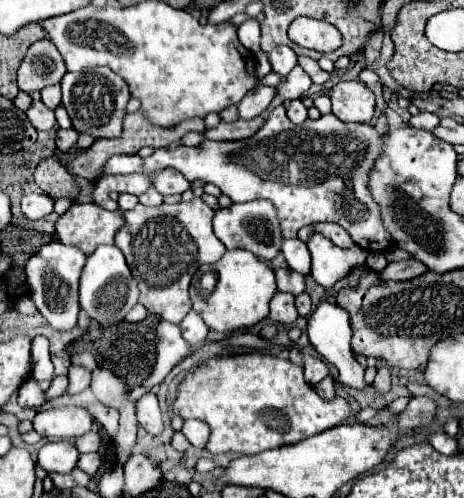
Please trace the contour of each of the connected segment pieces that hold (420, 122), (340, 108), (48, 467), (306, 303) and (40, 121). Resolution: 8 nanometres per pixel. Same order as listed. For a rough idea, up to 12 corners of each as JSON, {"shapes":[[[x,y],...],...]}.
{"shapes":[[[418,113],[410,117],[412,127],[434,131],[440,117],[434,113]],[[360,81],[330,89],[332,113],[344,123],[370,123],[374,93]],[[70,441],[40,447],[38,465],[70,473],[80,453]],[[308,293],[296,295],[296,309],[308,317],[312,299]],[[34,101],[26,111],[38,131],[56,125],[54,111],[42,101]]]}

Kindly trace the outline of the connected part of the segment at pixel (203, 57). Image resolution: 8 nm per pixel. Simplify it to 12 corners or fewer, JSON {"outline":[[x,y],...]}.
{"outline":[[162,1],[42,21],[68,71],[110,67],[160,127],[240,103],[234,25]]}

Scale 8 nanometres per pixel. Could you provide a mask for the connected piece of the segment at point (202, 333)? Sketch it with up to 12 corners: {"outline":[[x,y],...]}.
{"outline":[[190,313],[182,319],[180,329],[192,347],[206,343],[208,327]]}

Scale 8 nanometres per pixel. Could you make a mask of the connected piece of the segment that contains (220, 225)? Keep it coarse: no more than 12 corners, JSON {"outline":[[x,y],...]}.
{"outline":[[270,201],[232,203],[214,215],[226,249],[262,261],[278,255],[280,225]]}

